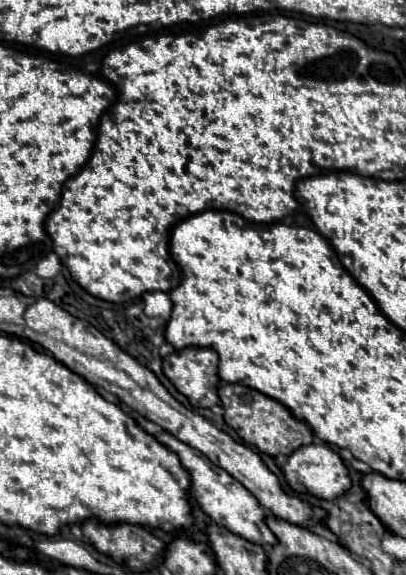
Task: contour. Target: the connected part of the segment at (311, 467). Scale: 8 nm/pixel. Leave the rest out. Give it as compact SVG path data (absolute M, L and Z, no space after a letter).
M307 444L307 446L301 446L297 448L283 464L281 464L281 472L285 476L285 482L289 485L291 490L298 494L314 495L319 500L331 500L331 498L337 498L341 496L349 486L351 486L351 480L349 480L349 472L347 468L343 466L343 460L341 456L333 450L333 448L327 448L323 444Z

